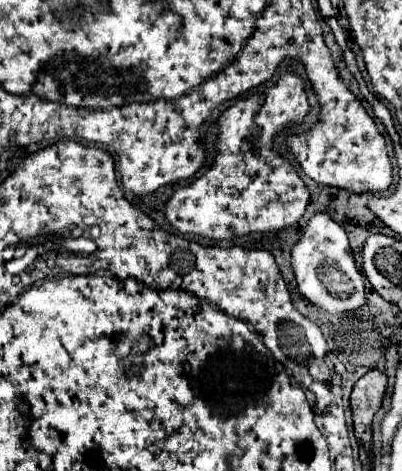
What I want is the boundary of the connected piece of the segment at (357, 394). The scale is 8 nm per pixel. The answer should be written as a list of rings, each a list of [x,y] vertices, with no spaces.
[[[378,369],[360,377],[352,389],[350,405],[354,419],[354,433],[360,441],[372,443],[372,419],[382,407],[382,395],[386,389],[386,375]]]

